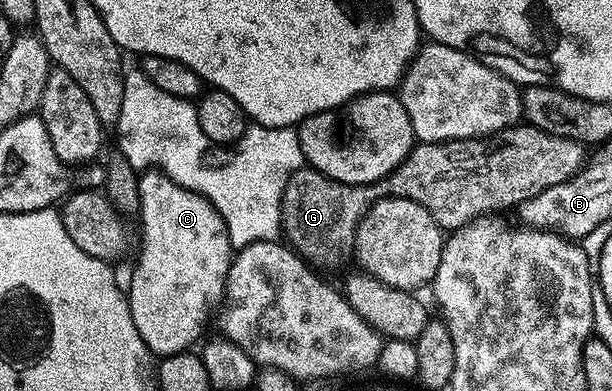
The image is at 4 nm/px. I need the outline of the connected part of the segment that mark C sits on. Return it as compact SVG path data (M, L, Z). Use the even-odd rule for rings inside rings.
M157 169L147 170L140 180L142 248L138 251L138 268L130 275L128 298L136 333L140 333L147 352L151 356L165 357L191 350L195 346L193 343L203 338L202 330L210 319L210 307L217 308L226 293L232 248L224 217L220 217L203 195L184 189Z

